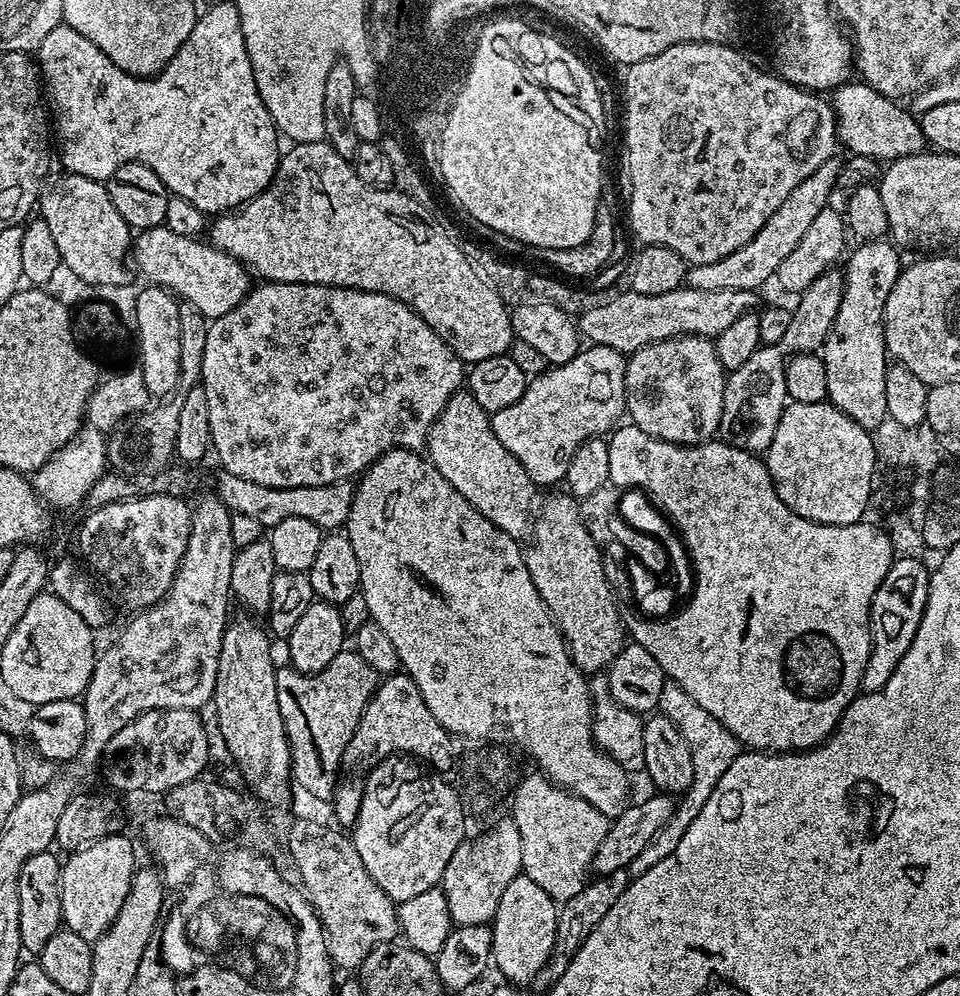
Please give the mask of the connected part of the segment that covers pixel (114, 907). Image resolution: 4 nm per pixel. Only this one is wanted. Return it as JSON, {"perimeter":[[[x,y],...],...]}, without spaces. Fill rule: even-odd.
{"perimeter":[[[127,835],[102,838],[90,846],[71,853],[60,870],[63,927],[78,938],[94,942],[118,918],[118,912],[130,894],[132,879],[138,871],[136,852]]]}

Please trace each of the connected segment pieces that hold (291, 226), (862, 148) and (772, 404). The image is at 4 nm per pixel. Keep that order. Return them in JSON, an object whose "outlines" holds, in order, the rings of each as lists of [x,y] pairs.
{"outlines":[[[[324,140],[306,142],[305,144],[292,144],[289,149],[289,152],[287,149],[281,155],[280,165],[276,167],[274,178],[256,195],[255,199],[249,200],[248,203],[240,205],[239,208],[231,212],[217,215],[213,219],[216,220],[213,224],[211,221],[211,243],[222,251],[229,252],[245,268],[251,270],[255,275],[257,272],[258,275],[264,276],[260,278],[268,282],[278,284],[325,284],[331,288],[353,288],[363,292],[377,292],[401,300],[402,303],[410,306],[420,315],[422,322],[426,322],[426,326],[430,326],[430,330],[434,330],[434,334],[438,334],[438,338],[442,338],[442,342],[446,342],[452,347],[452,353],[459,360],[464,361],[465,365],[471,366],[482,362],[486,358],[505,355],[511,349],[514,337],[512,335],[512,318],[509,305],[505,304],[503,298],[496,293],[495,288],[481,273],[481,277],[476,273],[476,268],[468,261],[467,254],[444,233],[442,225],[435,224],[432,221],[431,214],[424,209],[425,205],[421,201],[410,198],[404,192],[386,188],[367,188],[362,182],[362,178],[358,178],[358,174],[352,169],[352,161],[342,158],[342,154],[338,154],[338,150],[334,150],[332,145]]],[[[863,82],[841,84],[831,93],[830,103],[836,114],[839,143],[843,147],[845,144],[854,155],[891,162],[925,151],[926,141],[920,129],[919,119],[909,113],[903,103],[878,94],[878,90],[874,90],[869,84]]],[[[829,270],[822,273],[804,292],[799,293],[797,300],[800,301],[796,308],[794,307],[790,327],[782,337],[782,342],[763,345],[752,355],[750,362],[742,362],[738,370],[727,373],[719,430],[724,443],[747,452],[767,453],[774,438],[774,430],[778,430],[778,422],[789,403],[786,390],[786,358],[816,354],[823,349],[828,331],[834,326],[834,318],[838,314],[843,294],[843,271]]]]}

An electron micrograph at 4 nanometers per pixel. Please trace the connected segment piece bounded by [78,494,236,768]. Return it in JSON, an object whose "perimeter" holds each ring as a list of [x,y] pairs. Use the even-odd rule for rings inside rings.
{"perimeter":[[[214,494],[201,498],[192,508],[190,538],[186,542],[186,554],[176,571],[176,581],[172,589],[153,608],[137,611],[136,616],[120,632],[120,637],[101,651],[96,658],[90,682],[86,686],[82,703],[86,714],[86,738],[78,757],[78,764],[92,768],[101,763],[106,742],[122,730],[134,718],[144,712],[155,712],[162,708],[203,709],[203,704],[211,705],[216,694],[218,674],[218,654],[222,650],[224,630],[230,623],[230,570],[234,566],[236,547],[230,534],[232,513]]]}

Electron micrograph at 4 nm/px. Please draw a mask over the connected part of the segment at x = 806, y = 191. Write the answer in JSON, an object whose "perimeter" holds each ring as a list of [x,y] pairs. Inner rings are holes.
{"perimeter":[[[833,158],[822,162],[810,178],[802,178],[790,194],[770,214],[768,221],[734,254],[726,254],[726,258],[718,258],[718,262],[709,264],[693,264],[689,267],[686,277],[687,287],[694,290],[750,290],[756,292],[764,283],[771,281],[775,277],[778,266],[798,247],[805,237],[806,230],[813,224],[814,218],[821,213],[822,209],[829,207],[832,196],[832,187],[836,184],[836,179],[840,176],[839,159]]]}

